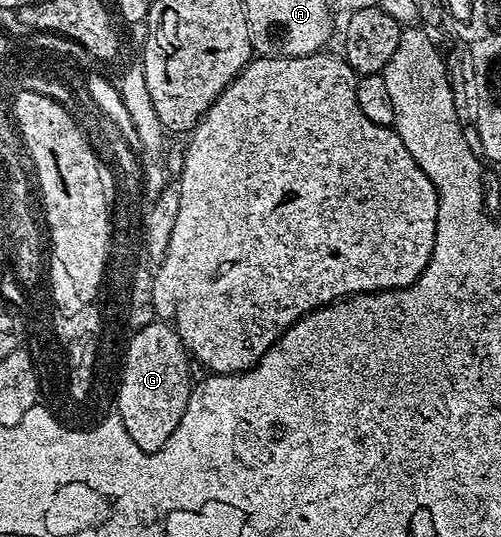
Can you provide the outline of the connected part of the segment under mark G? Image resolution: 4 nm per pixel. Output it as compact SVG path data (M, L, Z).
M154 321L126 340L123 372L119 375L119 396L113 399L121 421L142 451L156 451L169 441L173 429L185 417L193 386L189 352L178 331L167 321Z

